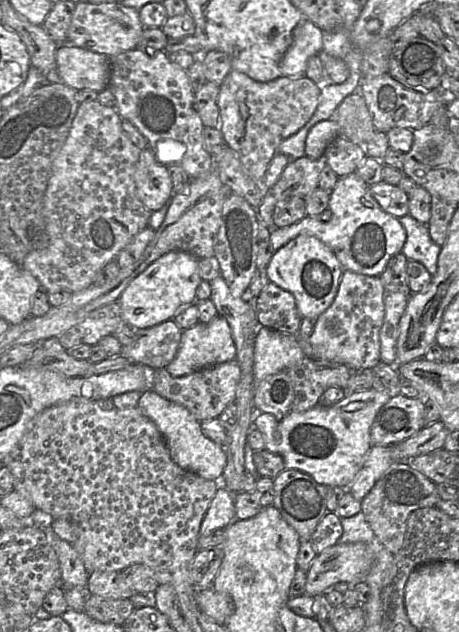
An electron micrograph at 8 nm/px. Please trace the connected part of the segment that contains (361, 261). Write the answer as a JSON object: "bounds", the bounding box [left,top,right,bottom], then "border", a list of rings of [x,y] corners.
{"bounds":[270,172,407,276],"border":[[[355,172],[339,177],[330,193],[331,218],[325,222],[306,215],[289,226],[274,228],[270,241],[274,251],[300,234],[317,237],[328,245],[345,270],[380,276],[390,259],[402,251],[407,234],[399,218],[384,211],[370,192],[370,186]]]}

